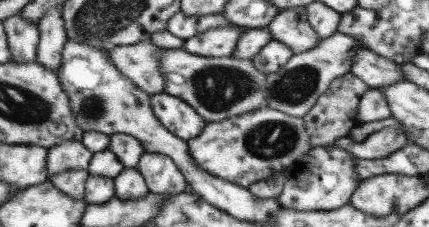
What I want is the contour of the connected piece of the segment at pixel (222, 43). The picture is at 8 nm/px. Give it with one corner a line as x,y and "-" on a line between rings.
238,25
218,26
184,41
183,48
191,54
223,58
232,56
245,27

